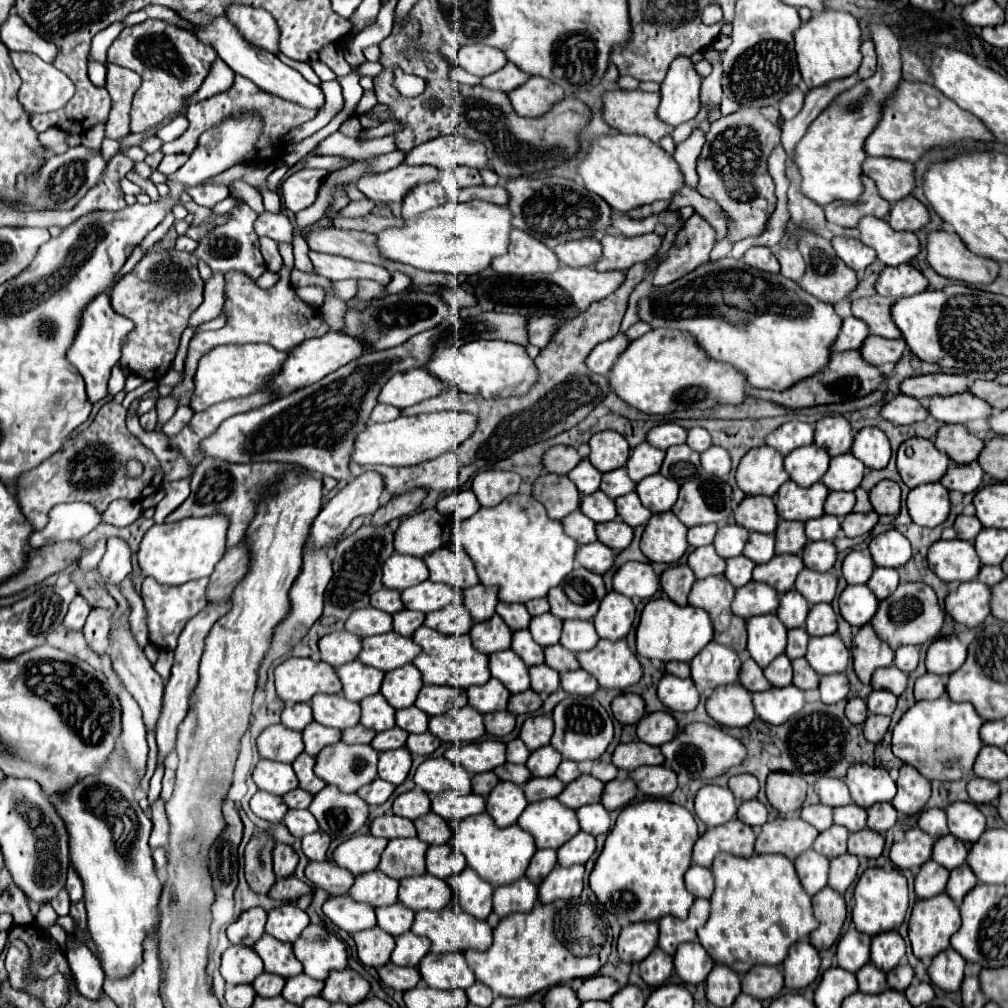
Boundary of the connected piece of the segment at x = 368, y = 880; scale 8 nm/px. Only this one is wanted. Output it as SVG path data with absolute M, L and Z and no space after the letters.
M373 869L355 877L353 887L349 889L349 897L371 907L385 907L397 903L397 887L399 881L387 877L379 869Z

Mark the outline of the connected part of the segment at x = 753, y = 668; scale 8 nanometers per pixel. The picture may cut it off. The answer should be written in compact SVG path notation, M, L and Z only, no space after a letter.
M745 659L745 661L743 661L741 671L739 671L739 683L741 683L747 691L751 691L751 693L771 689L771 683L765 679L763 669L761 669L753 659Z

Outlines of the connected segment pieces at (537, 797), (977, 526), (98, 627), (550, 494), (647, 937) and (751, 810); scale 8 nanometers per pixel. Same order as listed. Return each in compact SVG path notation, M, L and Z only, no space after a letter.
M531 777L531 781L523 785L523 791L529 803L535 803L547 797L557 797L563 789L565 785L557 777Z
M959 515L955 519L953 529L957 531L957 537L963 541L973 541L977 537L977 533L983 529L983 525L979 523L977 517L967 517L967 515Z
M95 607L87 617L83 633L89 647L99 655L105 653L109 647L109 629L111 629L111 611Z
M543 473L533 483L533 497L545 505L547 515L551 519L563 519L575 509L579 509L581 493L573 485L573 481L565 475Z
M629 923L621 929L617 939L617 953L621 961L639 963L657 945L657 923Z
M751 799L751 801L745 801L745 803L739 805L737 819L757 829L767 821L767 809L765 809L765 805L761 801Z

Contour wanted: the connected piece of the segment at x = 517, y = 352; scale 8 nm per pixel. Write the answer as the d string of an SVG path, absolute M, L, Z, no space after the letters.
M477 339L471 341L469 345L463 345L463 347L458 347L455 344L441 347L441 349L437 349L437 351L433 353L433 357L429 359L427 369L429 369L437 379L441 379L443 383L447 383L447 385L457 385L463 393L477 393L477 395L483 395L485 399L523 395L523 393L527 393L527 391L537 383L537 379L539 379L539 371L537 371L537 367L535 367L533 359L527 355L525 347L523 347L523 345L509 343L509 341L485 341L485 339Z

